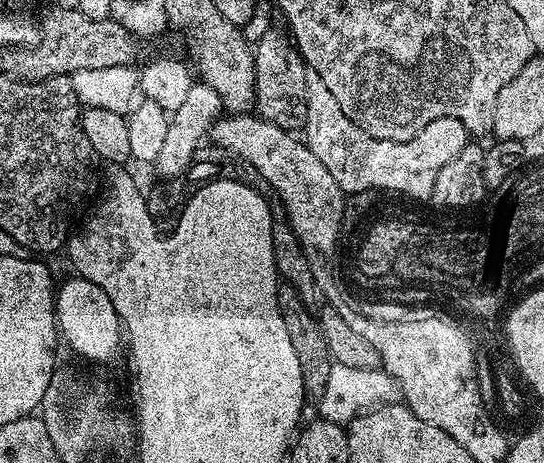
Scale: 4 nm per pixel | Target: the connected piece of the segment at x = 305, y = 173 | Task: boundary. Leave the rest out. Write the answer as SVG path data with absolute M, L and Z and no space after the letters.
M247 111L219 116L208 130L208 137L213 144L232 151L240 159L252 163L272 188L278 190L286 205L290 226L302 246L302 256L309 265L309 276L320 288L329 290L330 256L334 246L335 228L342 219L342 188L328 175L328 167L312 155L305 140L298 141L291 130L276 127L264 118Z

